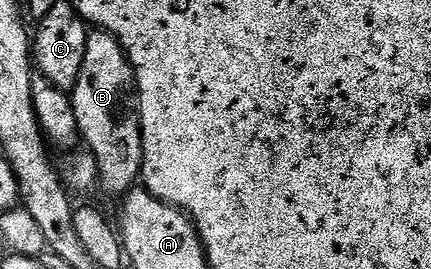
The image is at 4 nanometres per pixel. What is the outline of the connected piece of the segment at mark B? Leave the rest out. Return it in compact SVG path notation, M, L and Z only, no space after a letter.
M104 31L90 32L87 39L87 51L83 55L83 67L79 79L71 90L71 100L75 119L78 121L80 140L87 146L88 152L97 164L99 190L109 197L124 198L138 184L141 175L141 111L137 99L137 78L133 75L133 64L122 51L115 37Z

